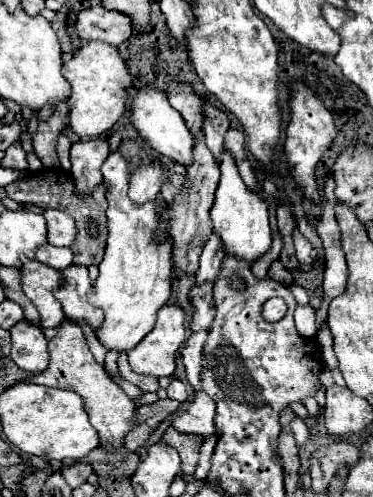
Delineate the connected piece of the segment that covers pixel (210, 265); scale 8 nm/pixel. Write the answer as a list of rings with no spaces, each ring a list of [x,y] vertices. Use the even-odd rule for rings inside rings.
[[[212,234],[204,246],[204,252],[200,256],[200,270],[196,272],[196,284],[200,282],[212,282],[222,270],[222,260],[224,260],[224,250],[220,246],[220,238]]]

